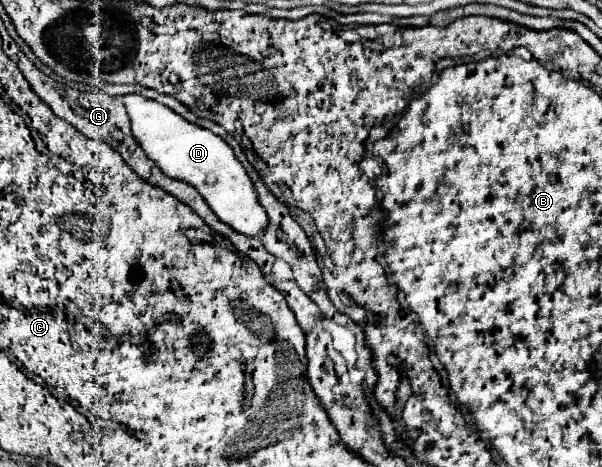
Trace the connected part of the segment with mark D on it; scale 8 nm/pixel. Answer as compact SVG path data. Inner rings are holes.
M125 95L123 101L131 117L131 129L137 143L167 177L193 185L219 221L229 225L233 231L247 237L257 237L267 229L269 217L259 203L251 177L235 157L233 149L219 135L185 121L169 107L145 99L143 95Z

